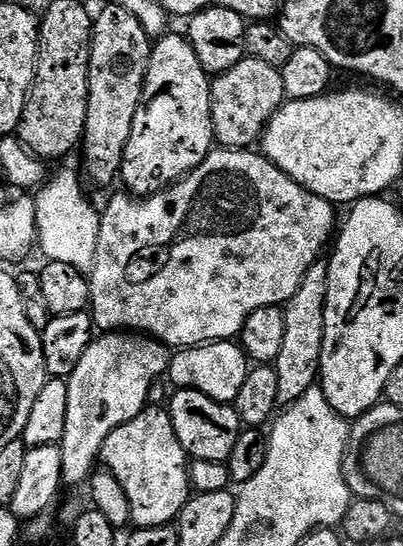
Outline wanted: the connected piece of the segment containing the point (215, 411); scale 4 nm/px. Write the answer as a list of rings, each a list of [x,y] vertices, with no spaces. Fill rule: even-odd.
[[[174,389],[170,394],[168,412],[172,427],[176,431],[176,439],[180,439],[180,447],[184,447],[187,458],[196,461],[229,462],[232,447],[236,447],[236,439],[240,439],[244,428],[233,404],[208,399],[208,395],[200,391]]]

